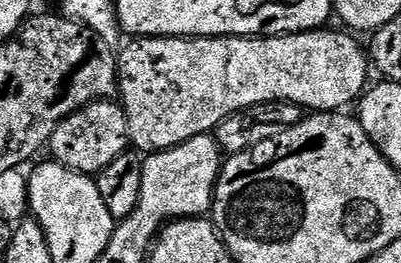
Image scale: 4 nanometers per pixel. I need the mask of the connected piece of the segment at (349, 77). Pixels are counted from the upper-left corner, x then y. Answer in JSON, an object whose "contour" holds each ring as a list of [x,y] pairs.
{"contour":[[[332,29],[250,38],[141,38],[129,41],[129,46],[118,54],[118,98],[130,124],[131,145],[145,155],[169,150],[199,134],[212,134],[222,120],[240,110],[264,106],[267,102],[293,102],[308,112],[343,111],[352,101],[353,105],[369,85],[370,58],[365,47],[363,50],[351,33]]]}

